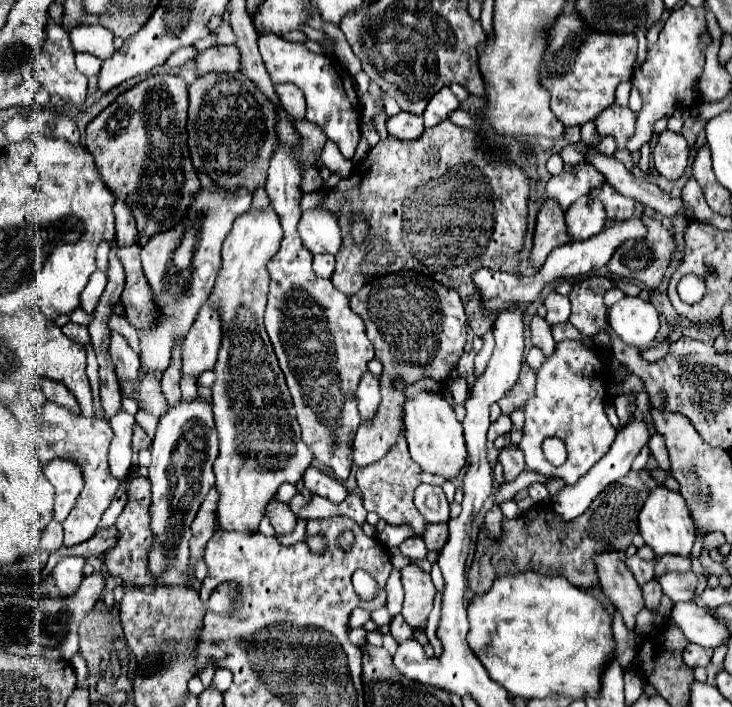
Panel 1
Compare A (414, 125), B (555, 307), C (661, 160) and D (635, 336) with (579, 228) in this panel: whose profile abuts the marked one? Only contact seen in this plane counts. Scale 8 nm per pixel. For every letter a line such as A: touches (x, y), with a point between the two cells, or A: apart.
A: apart
B: apart
C: apart
D: apart

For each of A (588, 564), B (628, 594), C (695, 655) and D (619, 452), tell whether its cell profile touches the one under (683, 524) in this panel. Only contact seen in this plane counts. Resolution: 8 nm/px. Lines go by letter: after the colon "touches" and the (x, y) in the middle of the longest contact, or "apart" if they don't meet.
A: touches (642, 507)
B: apart
C: apart
D: apart

